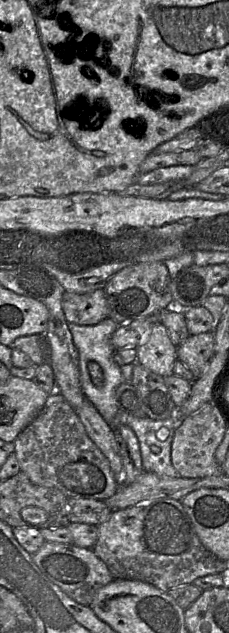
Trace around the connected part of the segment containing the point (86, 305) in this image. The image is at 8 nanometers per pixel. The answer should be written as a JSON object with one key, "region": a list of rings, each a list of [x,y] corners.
{"region":[[[102,288],[83,294],[65,291],[62,295],[62,309],[68,323],[82,326],[96,325],[109,317]]]}

